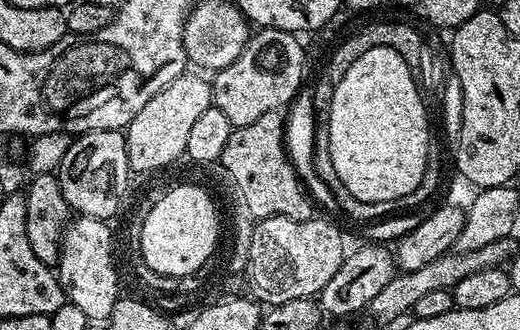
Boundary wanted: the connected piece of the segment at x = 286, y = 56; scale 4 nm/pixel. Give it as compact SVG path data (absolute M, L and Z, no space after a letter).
M261 28L250 35L247 46L231 66L216 69L212 77L213 107L218 108L227 116L233 128L251 126L255 118L263 118L268 112L281 112L286 106L293 103L298 92L302 91L301 79L305 76L305 52L296 35L284 32L278 28Z

